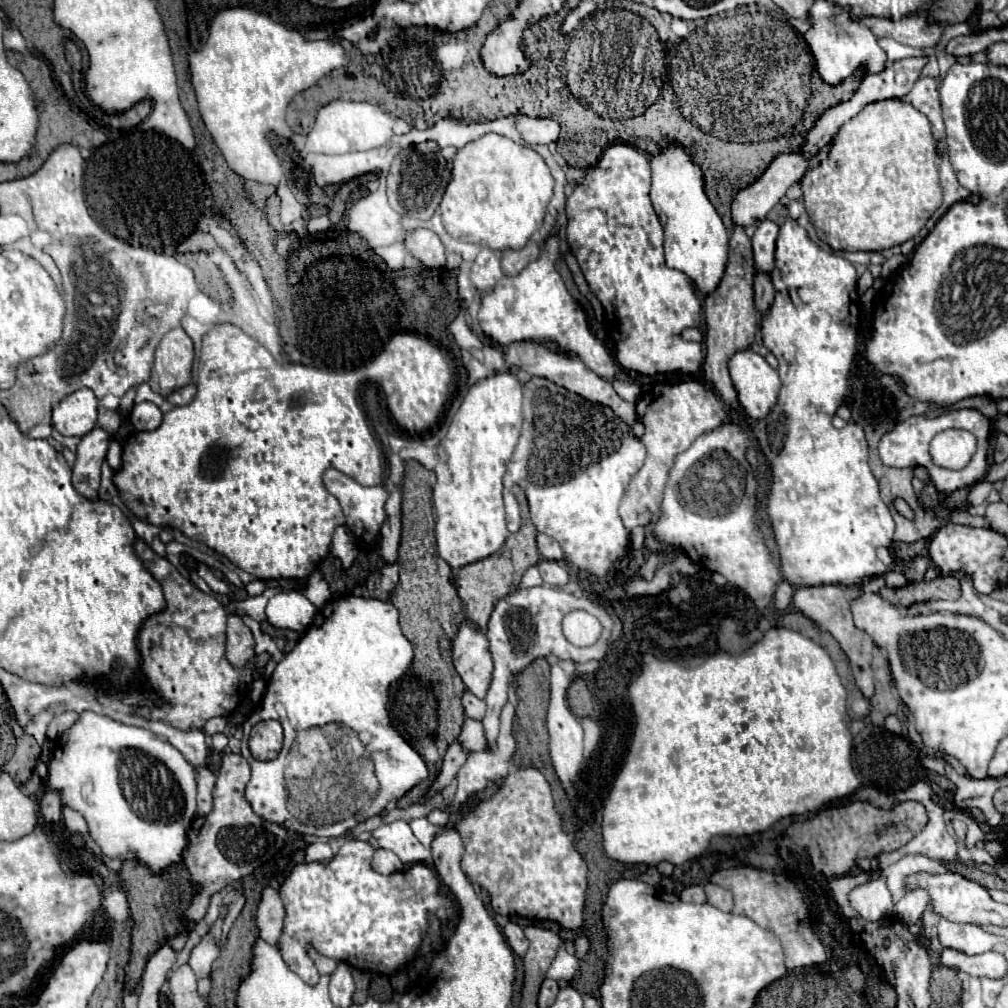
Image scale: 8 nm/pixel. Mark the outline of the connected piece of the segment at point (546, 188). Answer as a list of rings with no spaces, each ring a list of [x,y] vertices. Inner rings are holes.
[[[487,133],[467,143],[453,159],[453,179],[441,201],[443,225],[449,235],[493,251],[519,249],[541,229],[547,203],[553,197],[549,167],[531,147]]]

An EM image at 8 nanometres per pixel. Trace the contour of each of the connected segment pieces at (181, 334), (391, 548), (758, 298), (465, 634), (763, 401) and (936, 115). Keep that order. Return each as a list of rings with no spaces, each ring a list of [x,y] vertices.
[[[181,327],[171,329],[169,333],[165,333],[165,337],[161,339],[161,343],[159,343],[157,351],[155,351],[155,365],[153,365],[151,379],[149,379],[151,389],[155,393],[169,395],[169,391],[163,391],[159,387],[157,379],[159,379],[161,373],[175,375],[177,377],[177,387],[189,385],[193,357],[195,357],[193,341]]]
[[[399,489],[391,491],[385,511],[387,511],[387,519],[381,527],[379,555],[383,557],[385,563],[395,563],[397,549],[399,549],[399,537],[401,537],[401,491]]]
[[[763,273],[755,275],[755,307],[757,307],[757,311],[761,315],[765,315],[769,311],[773,299],[775,299],[775,289],[771,285],[771,279]]]
[[[463,621],[457,637],[452,641],[452,660],[467,691],[479,699],[485,699],[493,673],[493,661],[485,633],[473,623]]]
[[[751,349],[735,353],[729,371],[745,413],[755,421],[763,419],[777,403],[781,387],[777,371]]]
[[[919,77],[911,93],[907,95],[907,101],[921,111],[923,115],[929,117],[931,127],[933,127],[933,139],[943,141],[945,137],[945,125],[941,119],[941,105],[939,105],[939,91],[937,91],[937,81],[935,77]]]

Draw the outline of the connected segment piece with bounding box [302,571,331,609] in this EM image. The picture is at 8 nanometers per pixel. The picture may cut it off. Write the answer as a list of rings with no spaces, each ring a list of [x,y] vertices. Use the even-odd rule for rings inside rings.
[[[317,571],[312,575],[313,577],[310,576],[308,578],[302,592],[318,609],[320,609],[331,598],[331,592],[322,575],[321,577],[317,577]]]

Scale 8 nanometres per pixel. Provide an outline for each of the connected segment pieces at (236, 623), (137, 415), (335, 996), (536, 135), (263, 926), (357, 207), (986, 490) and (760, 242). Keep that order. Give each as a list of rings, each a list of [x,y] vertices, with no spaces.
[[[229,615],[227,619],[227,661],[233,667],[243,669],[255,657],[253,647],[255,647],[255,641],[247,625],[237,615]]]
[[[151,401],[137,403],[131,411],[131,423],[137,431],[153,431],[161,425],[161,421],[163,421],[163,413]]]
[[[339,963],[335,973],[331,975],[331,983],[329,983],[331,1001],[337,1007],[349,1007],[353,991],[355,991],[355,983],[353,983],[353,975],[351,975],[349,965],[347,963]]]
[[[519,117],[515,121],[515,127],[525,143],[529,145],[549,145],[557,141],[559,137],[559,123],[553,119],[541,119],[541,117]]]
[[[265,887],[261,893],[261,901],[257,905],[257,927],[259,935],[269,945],[277,945],[279,935],[283,931],[283,917],[285,909],[279,893],[273,887]]]
[[[383,183],[375,193],[359,199],[349,209],[347,223],[349,231],[361,235],[373,249],[381,245],[391,245],[405,235],[401,215],[389,205]]]
[[[979,481],[979,483],[975,483],[975,485],[971,487],[969,495],[967,495],[967,503],[973,505],[973,507],[981,505],[981,503],[987,499],[987,495],[991,493],[991,489],[993,489],[993,483],[989,483],[989,481]]]
[[[761,221],[751,237],[753,243],[753,259],[755,259],[755,273],[771,273],[775,267],[775,239],[779,233],[779,225],[773,221]]]

